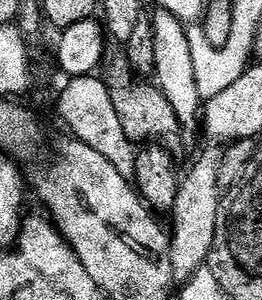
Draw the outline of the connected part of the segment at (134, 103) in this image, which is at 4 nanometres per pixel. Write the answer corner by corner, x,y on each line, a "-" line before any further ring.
123,55
112,57
103,66
102,78
108,85
110,98
114,101
114,108
121,119
122,130
133,143
155,143
163,145
169,153
179,154
182,146
181,129
178,116
174,113
170,104
166,101
166,96
155,83
138,79
132,72
130,63

